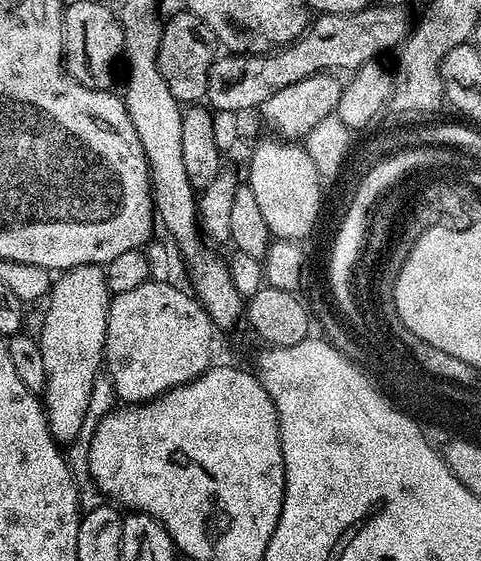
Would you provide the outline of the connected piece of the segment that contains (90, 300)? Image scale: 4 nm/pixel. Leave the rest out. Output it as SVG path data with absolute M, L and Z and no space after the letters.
M86 264L60 271L45 297L47 309L43 312L43 325L37 331L37 339L41 346L41 358L45 358L47 375L47 425L52 438L60 446L70 445L78 438L85 422L93 382L104 367L107 311L112 295L107 288L106 271L98 264Z

